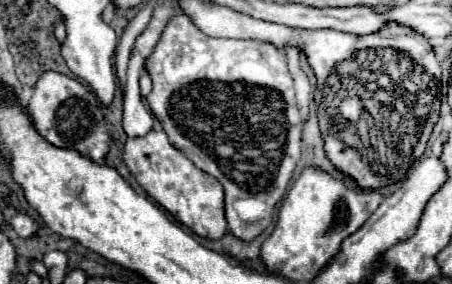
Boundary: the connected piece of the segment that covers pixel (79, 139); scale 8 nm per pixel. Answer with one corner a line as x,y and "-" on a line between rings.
44,72
38,78
34,96
28,102
28,116
38,134
56,148
72,148
96,164
102,164
110,150
112,138
108,134
106,118
98,106
98,100
94,92
76,78
60,72

